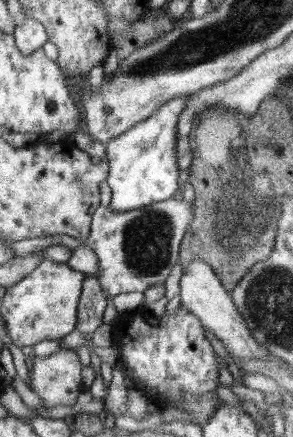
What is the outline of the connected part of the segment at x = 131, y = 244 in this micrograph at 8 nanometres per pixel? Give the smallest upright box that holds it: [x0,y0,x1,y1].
[82,198,194,300]

